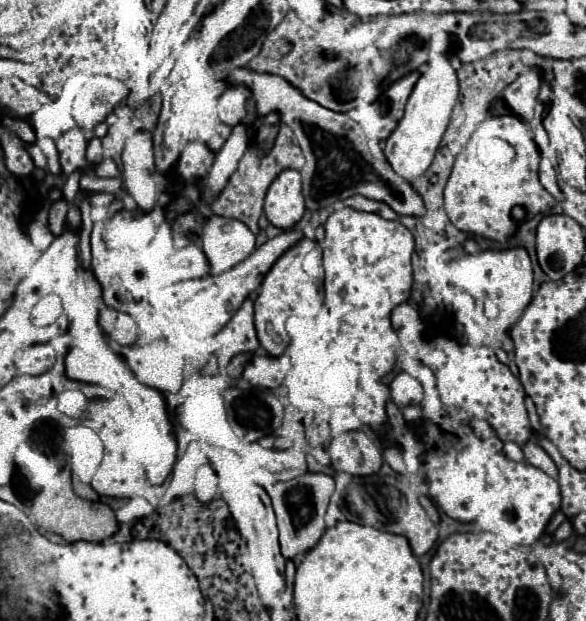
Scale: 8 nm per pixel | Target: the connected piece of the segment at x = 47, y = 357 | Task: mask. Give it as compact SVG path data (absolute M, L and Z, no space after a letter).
M36 344L30 346L26 352L22 352L20 356L16 356L16 372L38 376L50 370L54 366L54 360L56 352L50 344Z

